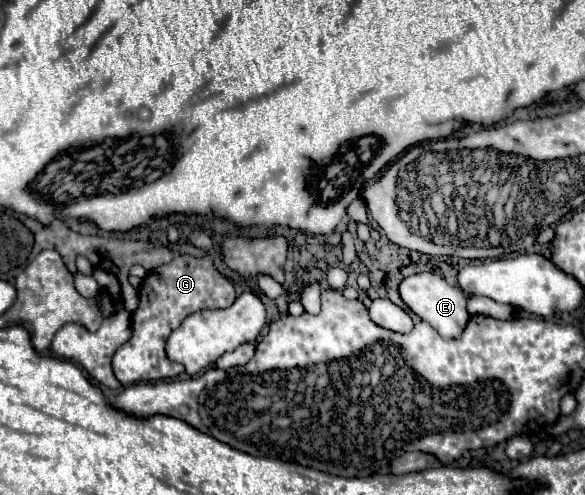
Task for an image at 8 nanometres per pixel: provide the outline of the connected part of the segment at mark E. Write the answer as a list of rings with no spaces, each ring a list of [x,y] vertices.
[[[420,273],[406,277],[400,283],[400,295],[404,303],[426,323],[430,323],[444,339],[458,339],[470,319],[466,311],[466,295],[458,287],[450,287],[440,275],[436,273]]]

